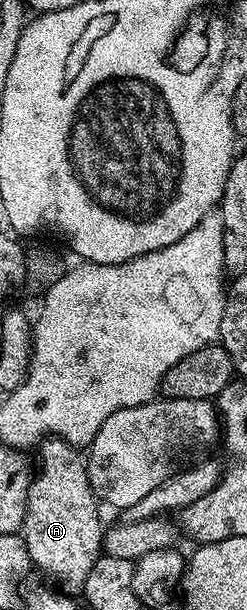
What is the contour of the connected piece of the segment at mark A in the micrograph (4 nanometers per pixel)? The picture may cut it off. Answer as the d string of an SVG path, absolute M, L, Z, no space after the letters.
M54 436L44 437L39 443L37 448L39 448L39 460L37 459L37 467L34 473L34 479L32 484L28 488L27 496L27 508L24 512L24 524L21 529L22 538L25 541L25 547L28 550L28 556L30 563L37 569L37 567L42 571L39 571L42 575L52 578L54 576L54 583L64 592L68 594L80 593L86 584L87 575L91 572L91 569L98 562L99 558L103 554L104 545L104 531L105 526L101 524L101 514L99 508L101 509L99 500L90 486L88 465L84 460L84 457L77 452L76 448L69 444L67 441L61 438L53 438Z

